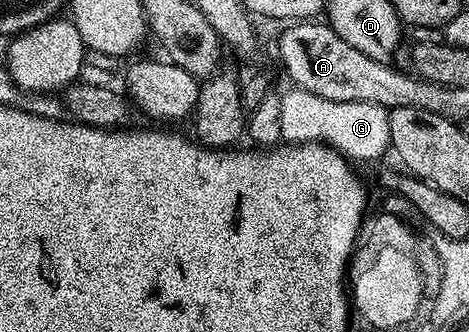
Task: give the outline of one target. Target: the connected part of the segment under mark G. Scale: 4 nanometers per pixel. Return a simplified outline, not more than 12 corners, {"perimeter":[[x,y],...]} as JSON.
{"perimeter":[[280,93],[281,140],[350,161],[390,151],[389,109]]}

